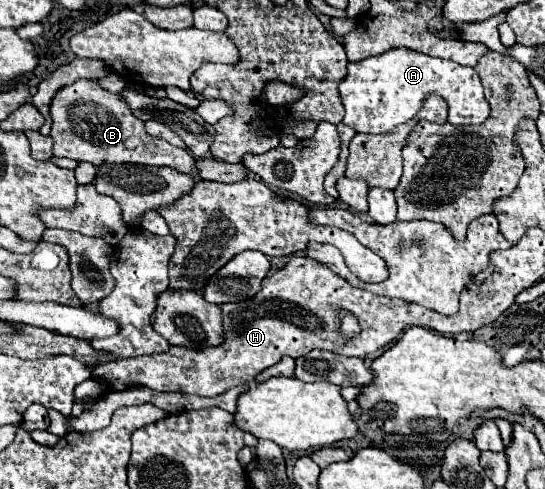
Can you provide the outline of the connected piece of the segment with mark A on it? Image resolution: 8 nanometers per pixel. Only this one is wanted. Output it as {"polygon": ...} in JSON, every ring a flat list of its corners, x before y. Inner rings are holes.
{"polygon":[[396,49,348,63,348,75,340,82,340,88,346,111,343,123,352,127,356,133,392,131,394,127,416,117,430,93,442,97,448,103,450,113,447,121,452,125,480,125,490,113,490,105,482,93,482,83,472,67,428,55,416,55,414,51]]}

